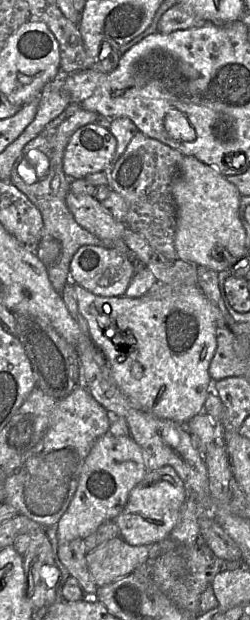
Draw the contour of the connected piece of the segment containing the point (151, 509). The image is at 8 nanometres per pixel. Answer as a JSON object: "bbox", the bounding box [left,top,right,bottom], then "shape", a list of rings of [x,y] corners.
{"bbox":[114,466,186,546],"shape":[[[162,466],[147,471],[145,477],[132,489],[122,512],[114,519],[119,528],[120,537],[133,546],[152,545],[166,539],[180,519],[183,504],[186,501],[186,487],[172,466]]]}

